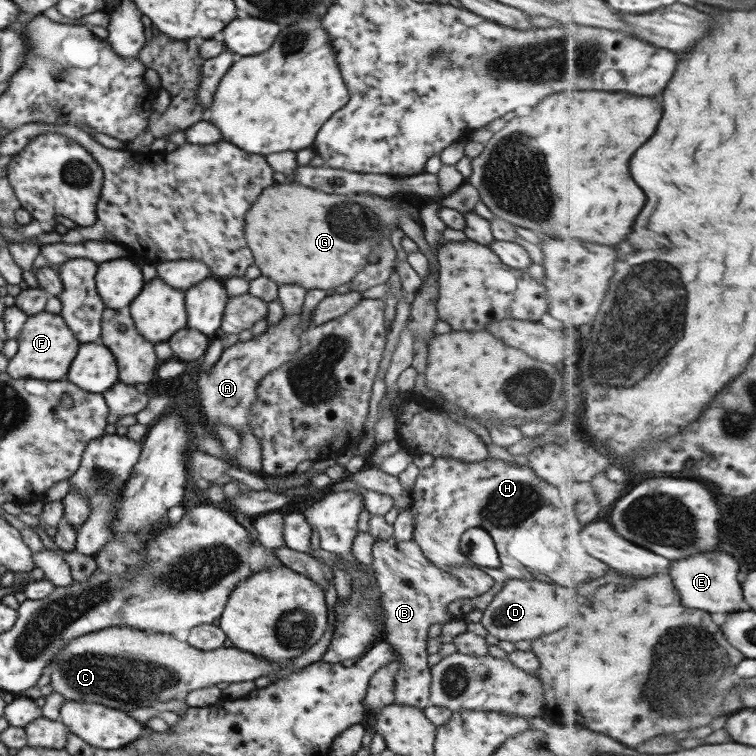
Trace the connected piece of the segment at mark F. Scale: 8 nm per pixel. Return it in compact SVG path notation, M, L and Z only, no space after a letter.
M38 312L33 316L28 316L23 323L22 329L16 336L17 354L9 360L5 372L11 378L35 378L35 380L61 380L65 378L65 372L77 352L79 342L75 340L69 328L64 323L60 314Z

